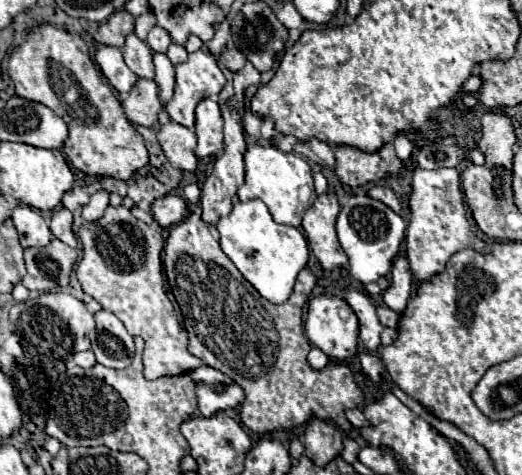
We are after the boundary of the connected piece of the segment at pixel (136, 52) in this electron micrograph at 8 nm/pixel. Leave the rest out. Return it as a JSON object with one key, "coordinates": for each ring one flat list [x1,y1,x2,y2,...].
{"coordinates":[[129,34,123,46,123,58,125,64,139,76,139,78,153,78,153,52,147,46,147,42,139,40,135,34]]}

